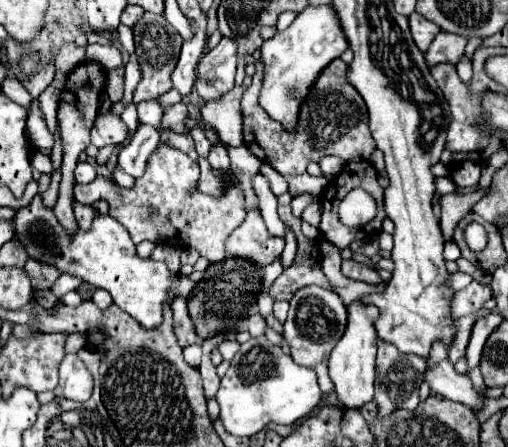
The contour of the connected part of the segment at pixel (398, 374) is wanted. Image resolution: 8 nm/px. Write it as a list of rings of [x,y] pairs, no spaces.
[[[377,339],[377,381],[375,381],[375,401],[379,405],[379,417],[391,415],[395,409],[413,411],[419,405],[419,387],[425,377],[425,359],[409,353],[397,351],[395,345],[389,345]]]

